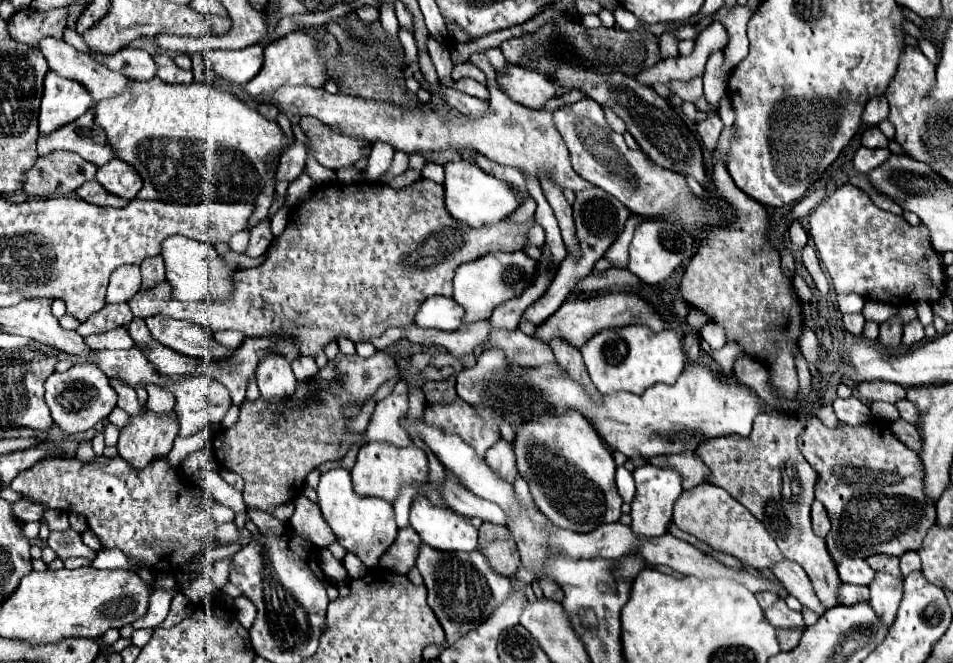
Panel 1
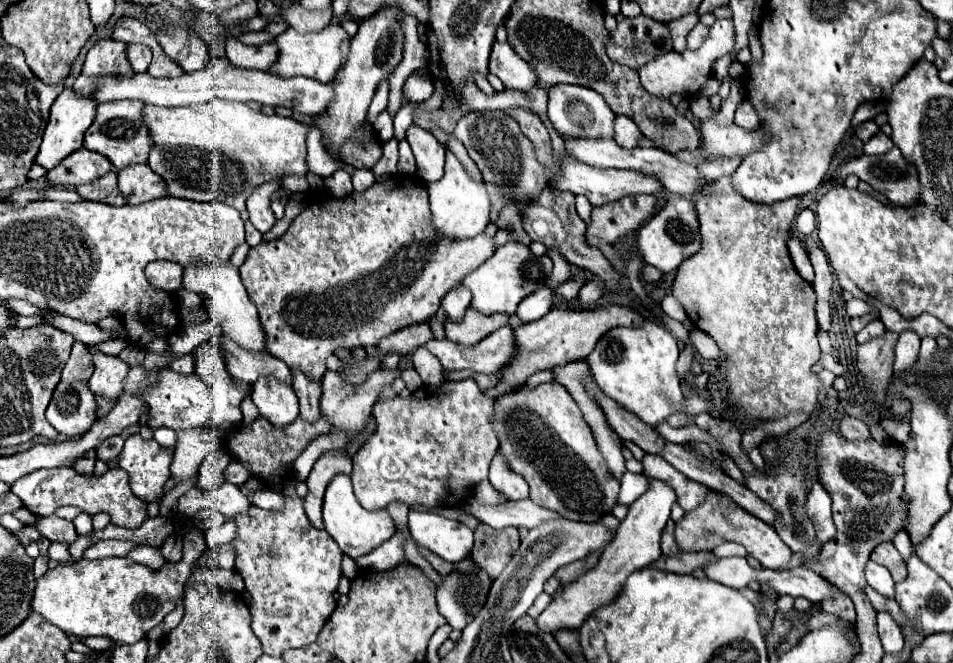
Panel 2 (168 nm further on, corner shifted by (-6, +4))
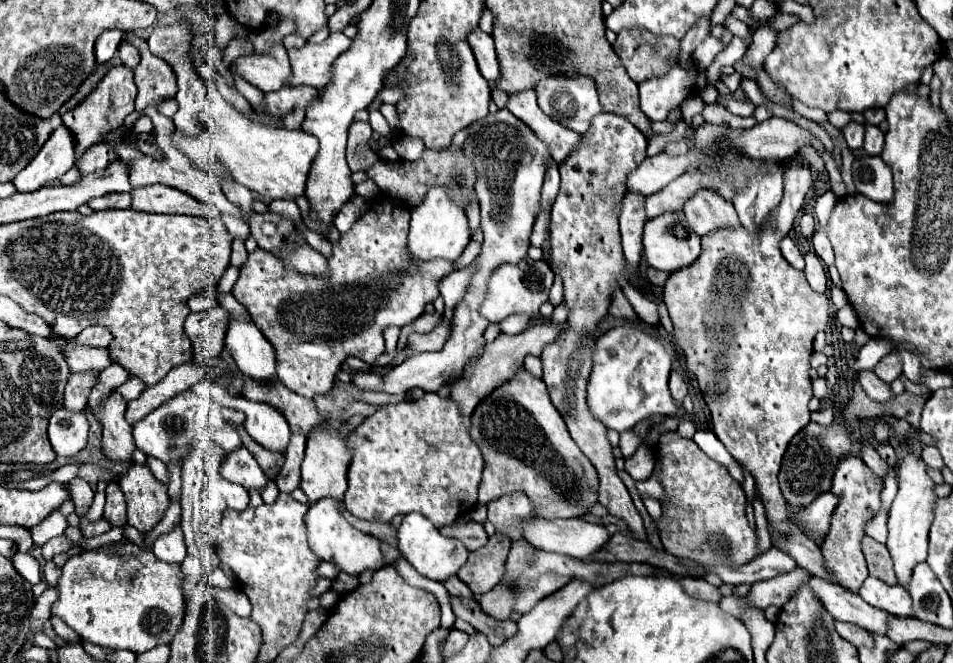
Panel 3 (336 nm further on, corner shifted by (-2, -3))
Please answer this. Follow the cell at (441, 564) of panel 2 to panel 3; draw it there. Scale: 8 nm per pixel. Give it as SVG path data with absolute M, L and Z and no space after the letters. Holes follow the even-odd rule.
M453 575L453 577L451 577L451 579L447 579L447 581L443 581L443 585L445 585L445 589L447 589L451 595L467 597L467 599L471 599L471 597L473 597L473 593L469 591L469 587L467 587L463 581L459 581L459 579L457 579L457 575Z

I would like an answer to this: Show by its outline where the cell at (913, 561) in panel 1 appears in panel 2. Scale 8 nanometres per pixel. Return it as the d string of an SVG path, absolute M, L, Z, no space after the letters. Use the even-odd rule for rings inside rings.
M897 532L893 536L893 546L899 550L903 560L909 560L913 556L913 546L911 546L911 540L909 540L907 532Z

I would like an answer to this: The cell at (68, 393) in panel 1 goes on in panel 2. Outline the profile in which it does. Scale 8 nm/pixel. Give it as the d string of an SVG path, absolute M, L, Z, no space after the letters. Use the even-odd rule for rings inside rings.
M59 382L51 404L47 406L47 422L65 438L83 436L95 422L95 396L85 382Z

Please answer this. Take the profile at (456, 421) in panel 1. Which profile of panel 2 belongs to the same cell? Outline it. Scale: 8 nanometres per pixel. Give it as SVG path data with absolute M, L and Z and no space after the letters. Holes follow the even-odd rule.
M473 378L459 382L447 380L439 388L423 386L407 398L397 396L389 400L379 400L373 406L373 418L377 422L377 428L353 456L351 480L359 504L363 504L363 508L367 510L385 508L389 502L403 502L407 506L421 504L425 508L443 508L443 506L461 508L471 488L475 488L479 482L487 478L489 464L499 448L499 440L495 432L491 432L489 422L491 404L493 400L483 396Z

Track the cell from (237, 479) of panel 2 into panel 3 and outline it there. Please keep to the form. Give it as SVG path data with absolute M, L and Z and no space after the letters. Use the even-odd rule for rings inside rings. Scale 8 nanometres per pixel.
M245 447L227 453L221 465L221 477L231 483L239 483L245 489L257 489L257 491L261 491L269 481Z

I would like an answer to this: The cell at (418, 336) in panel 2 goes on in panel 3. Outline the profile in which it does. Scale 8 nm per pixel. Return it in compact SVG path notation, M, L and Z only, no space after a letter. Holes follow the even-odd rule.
M423 313L419 319L415 319L413 321L413 331L415 333L429 333L429 331L433 331L433 327L439 323L439 319L441 319L441 315L439 313L433 313L433 315L429 315L429 313Z

